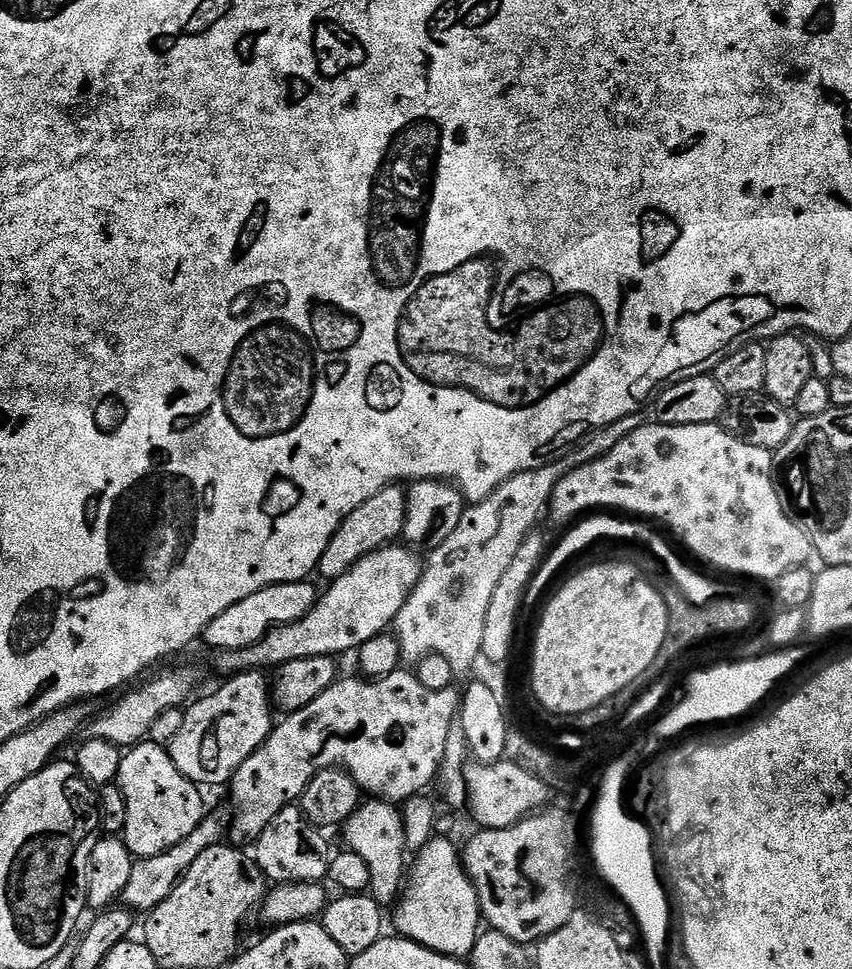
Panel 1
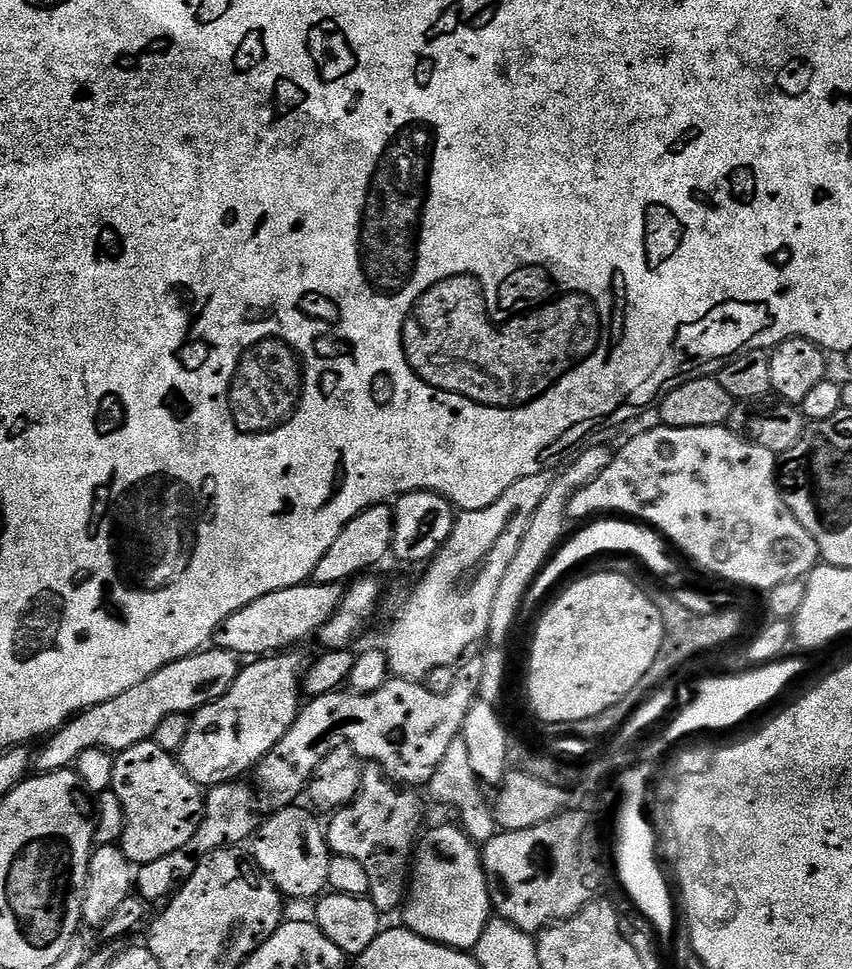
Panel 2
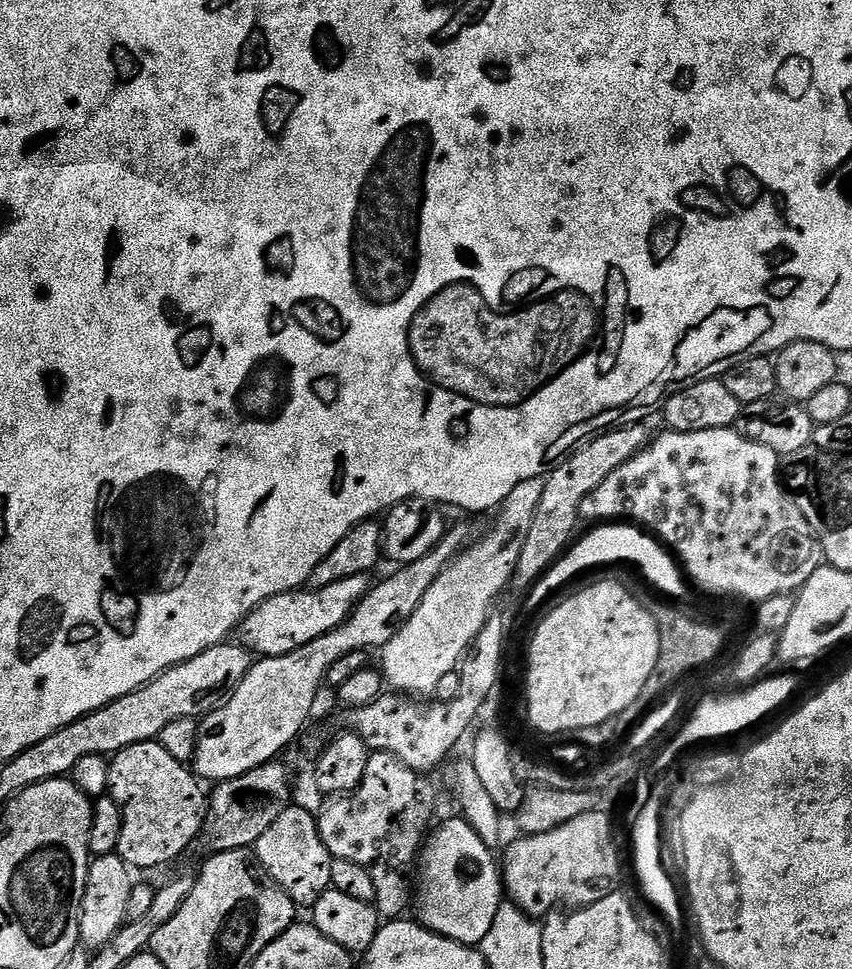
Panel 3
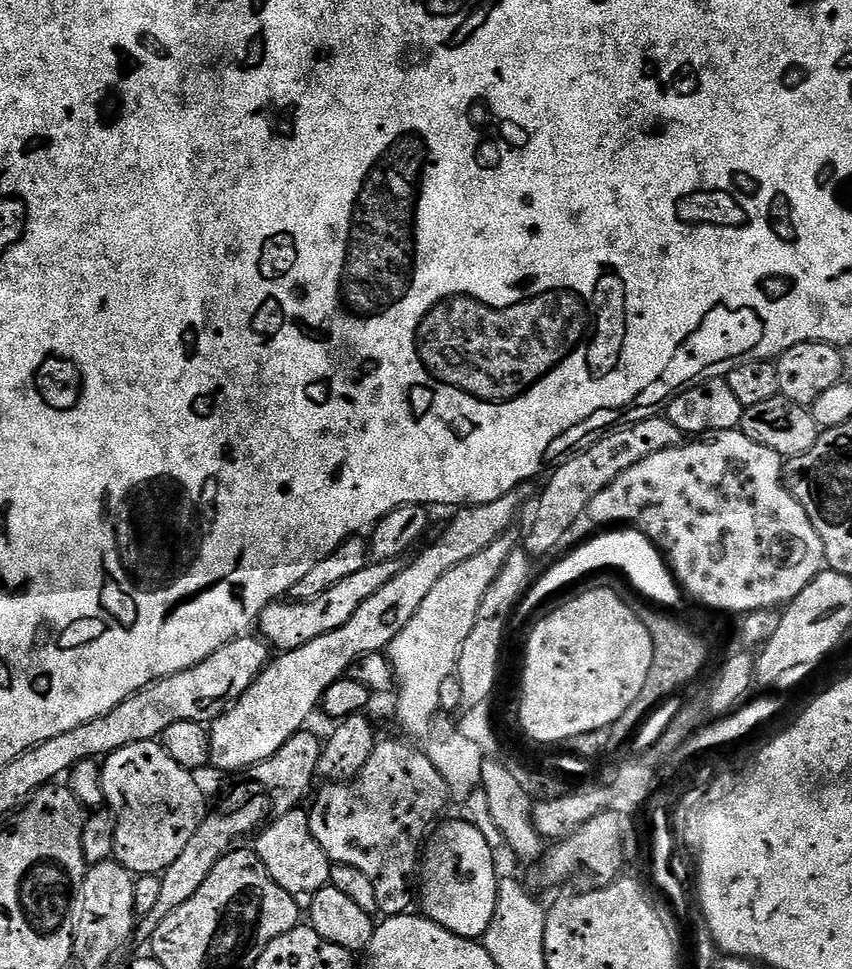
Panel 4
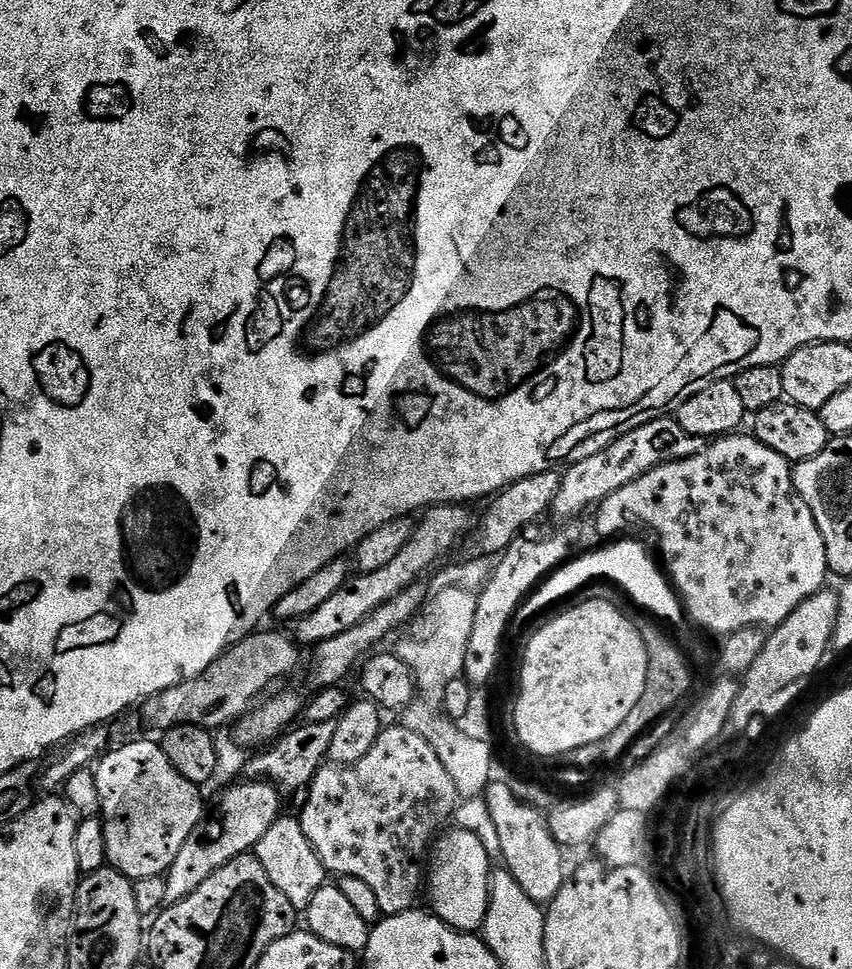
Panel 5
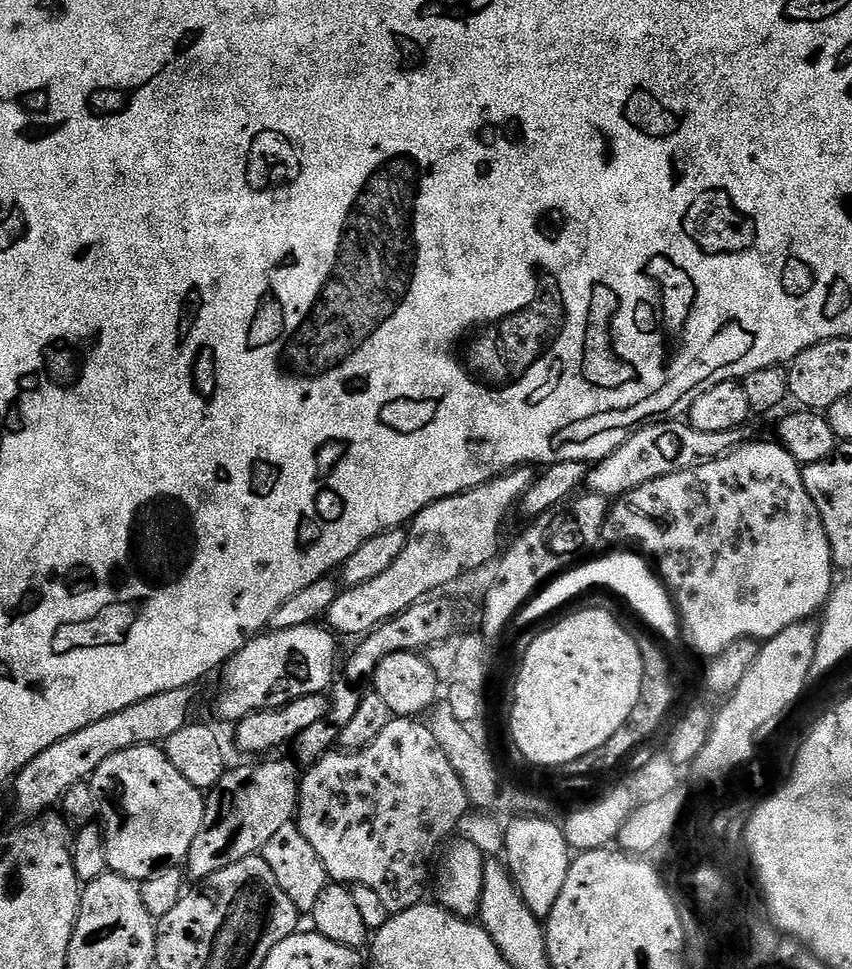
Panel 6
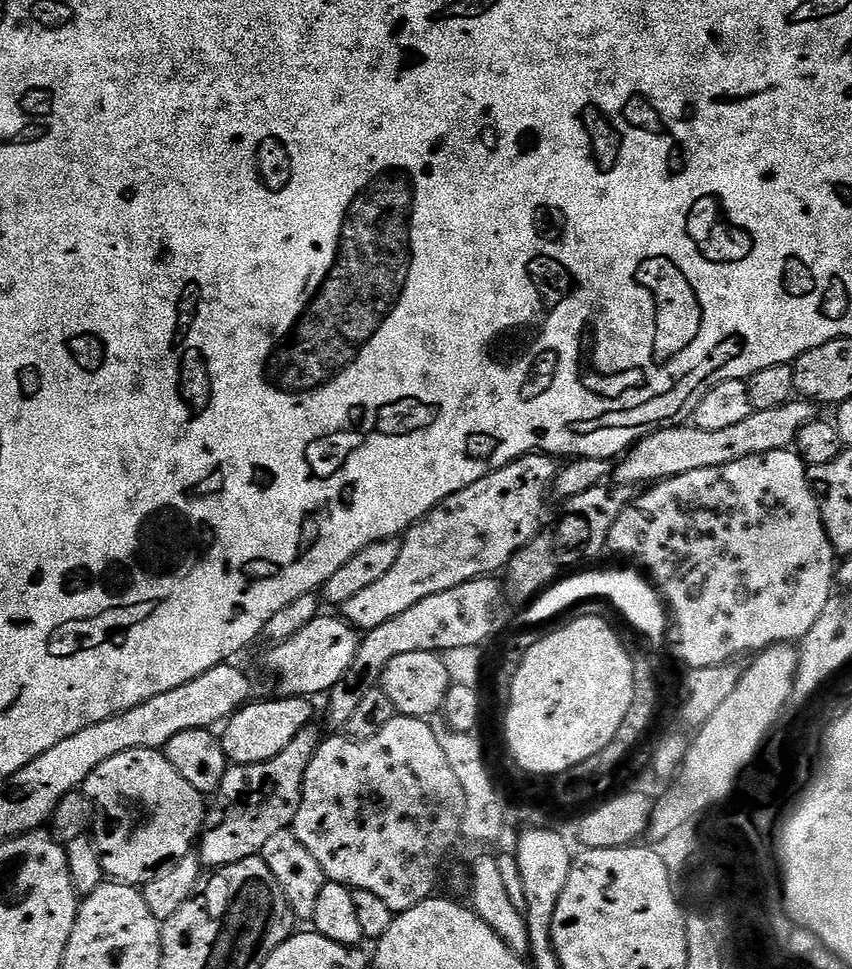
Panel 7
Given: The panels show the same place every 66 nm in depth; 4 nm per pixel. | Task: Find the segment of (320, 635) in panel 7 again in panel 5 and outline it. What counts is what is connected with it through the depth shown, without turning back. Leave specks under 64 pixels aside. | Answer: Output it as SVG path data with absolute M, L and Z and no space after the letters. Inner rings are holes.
M257 630L246 639L239 640L206 671L198 674L198 678L182 682L145 700L142 705L145 722L157 728L160 734L179 724L193 724L209 730L224 728L227 724L228 727L235 725L269 691L267 688L275 680L284 680L300 668L301 645L291 635L264 631Z

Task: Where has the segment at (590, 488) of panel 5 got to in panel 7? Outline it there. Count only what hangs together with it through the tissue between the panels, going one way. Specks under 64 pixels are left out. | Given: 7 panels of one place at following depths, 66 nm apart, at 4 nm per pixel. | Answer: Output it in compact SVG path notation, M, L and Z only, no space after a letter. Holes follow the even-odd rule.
M793 398L778 410L752 412L750 418L722 430L702 430L695 426L657 428L637 440L614 468L614 480L620 486L648 486L658 480L669 480L690 470L706 470L706 466L726 466L742 458L761 456L779 448L791 449L802 426L817 419L818 408L810 400Z

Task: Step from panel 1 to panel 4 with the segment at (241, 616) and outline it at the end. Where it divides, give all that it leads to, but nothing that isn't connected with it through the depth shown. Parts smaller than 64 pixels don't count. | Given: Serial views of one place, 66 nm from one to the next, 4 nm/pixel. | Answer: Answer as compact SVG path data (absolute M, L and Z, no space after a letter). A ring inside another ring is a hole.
M400 560L369 562L362 570L358 570L358 574L350 574L350 578L337 582L331 590L326 590L326 594L314 598L314 602L293 604L291 600L281 598L274 604L267 604L260 612L259 635L277 653L298 650L298 646L306 646L306 642L314 642L314 638L322 638L322 634L330 634L330 630L346 626L346 622L350 622L358 606L362 606L362 602L378 594L378 590L382 590L382 586L386 586L400 572L401 567Z

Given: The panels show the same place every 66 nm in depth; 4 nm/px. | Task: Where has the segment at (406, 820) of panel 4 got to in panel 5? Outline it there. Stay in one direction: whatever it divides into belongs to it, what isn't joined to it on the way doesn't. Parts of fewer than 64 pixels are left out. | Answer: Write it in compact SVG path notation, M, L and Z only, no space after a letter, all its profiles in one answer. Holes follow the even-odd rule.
M397 726L397 728L385 727L381 731L380 737L374 742L374 746L370 746L370 754L366 754L366 758L362 758L361 761L343 766L320 768L316 777L312 780L312 785L308 787L303 800L304 809L298 812L298 819L306 838L310 838L318 858L324 863L325 873L332 875L333 872L333 877L336 878L341 876L362 878L362 882L366 882L366 886L370 886L370 890L374 890L374 894L378 897L378 906L384 916L397 916L403 912L413 911L415 904L412 903L415 902L416 895L419 892L421 895L422 892L422 861L425 859L430 845L437 839L438 833L445 827L443 824L455 817L458 805L461 803L458 790L454 786L454 778L450 778L446 766L442 766L442 758L438 758L438 754L434 754L434 746L430 746L430 742L426 742L426 738L422 738L422 734L414 734L414 730L403 726Z

